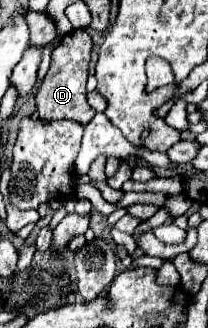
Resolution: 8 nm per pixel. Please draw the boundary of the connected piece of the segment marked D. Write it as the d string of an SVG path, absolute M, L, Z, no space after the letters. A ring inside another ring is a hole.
M72 30L68 32L62 42L52 52L52 64L48 74L44 76L38 92L36 92L36 112L40 120L74 120L78 124L88 124L96 114L86 100L86 78L88 78L88 64L90 64L92 40L86 30Z

